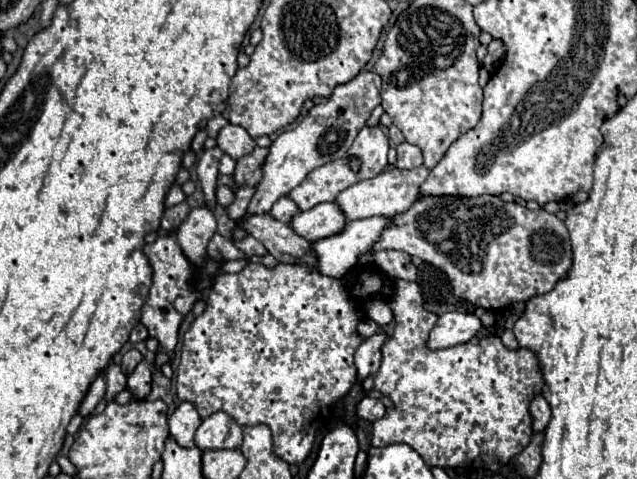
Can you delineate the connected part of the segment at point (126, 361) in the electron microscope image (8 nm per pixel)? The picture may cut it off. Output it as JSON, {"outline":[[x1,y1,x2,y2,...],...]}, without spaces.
{"outline":[[136,349,126,351,124,357,122,357,122,369,124,369,124,373,132,373,134,367,136,367,140,361,142,361,142,353,140,353,140,351,136,351]]}

